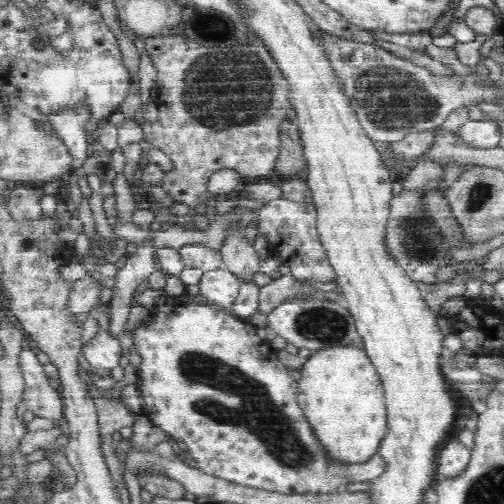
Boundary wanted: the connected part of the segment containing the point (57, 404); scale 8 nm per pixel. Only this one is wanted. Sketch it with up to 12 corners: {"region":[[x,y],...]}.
{"region":[[36,353],[18,358],[28,411],[62,420],[63,401],[50,386]]}

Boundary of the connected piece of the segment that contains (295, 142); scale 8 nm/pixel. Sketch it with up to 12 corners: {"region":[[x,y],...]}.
{"region":[[282,121],[280,152],[270,179],[306,172],[296,121]]}

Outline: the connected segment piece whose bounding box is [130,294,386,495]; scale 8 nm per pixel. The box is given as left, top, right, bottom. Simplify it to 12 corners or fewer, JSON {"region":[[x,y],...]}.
{"region":[[168,298],[131,330],[141,413],[204,472],[280,493],[332,463],[252,323]]}

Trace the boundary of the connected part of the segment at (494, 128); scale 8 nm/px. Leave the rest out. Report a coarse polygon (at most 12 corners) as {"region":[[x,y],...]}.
{"region":[[468,119],[455,135],[476,148],[492,148],[501,132],[492,120]]}

